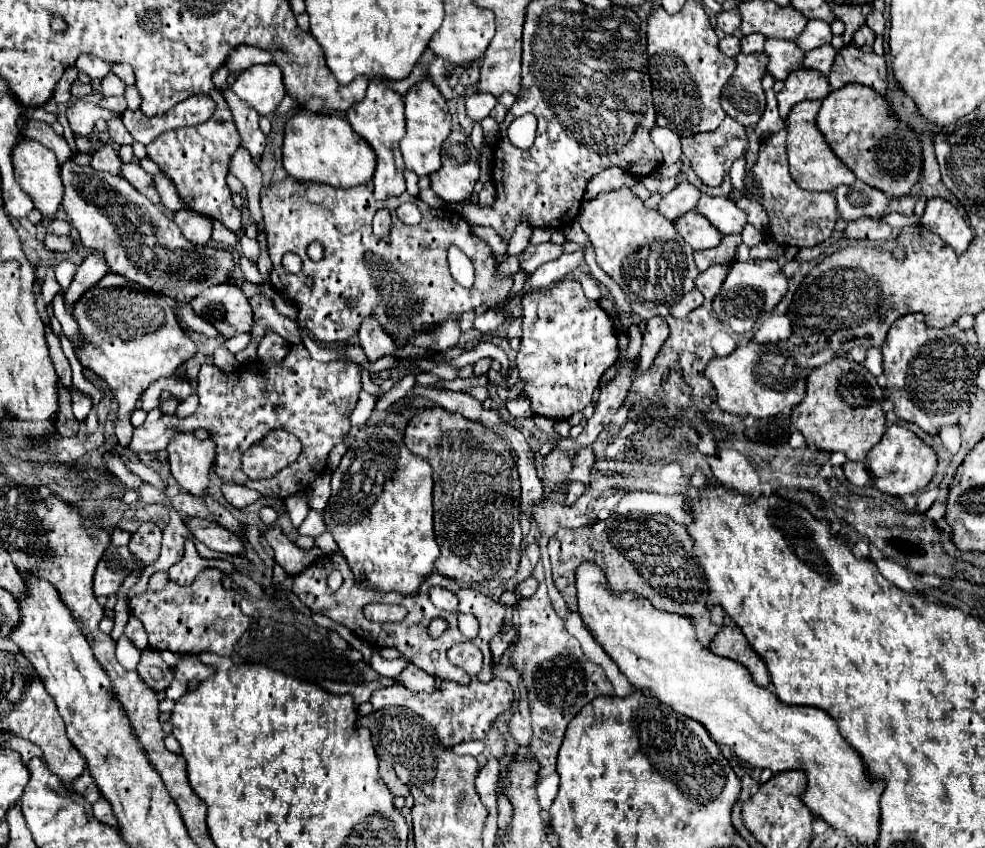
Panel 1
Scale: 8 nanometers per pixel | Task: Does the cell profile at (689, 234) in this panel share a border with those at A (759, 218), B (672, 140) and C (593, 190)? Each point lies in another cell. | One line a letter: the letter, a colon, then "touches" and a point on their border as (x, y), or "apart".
A: apart
B: apart
C: apart

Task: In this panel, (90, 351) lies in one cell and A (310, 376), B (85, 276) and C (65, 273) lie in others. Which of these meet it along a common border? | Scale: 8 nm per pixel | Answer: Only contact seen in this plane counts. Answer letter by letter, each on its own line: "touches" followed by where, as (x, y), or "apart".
A: touches (130, 441)
B: touches (88, 290)
C: apart

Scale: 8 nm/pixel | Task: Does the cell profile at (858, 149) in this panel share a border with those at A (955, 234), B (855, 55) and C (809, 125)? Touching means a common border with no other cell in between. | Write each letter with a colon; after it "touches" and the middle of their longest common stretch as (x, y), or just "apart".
A: apart
B: touches (860, 84)
C: touches (830, 145)

